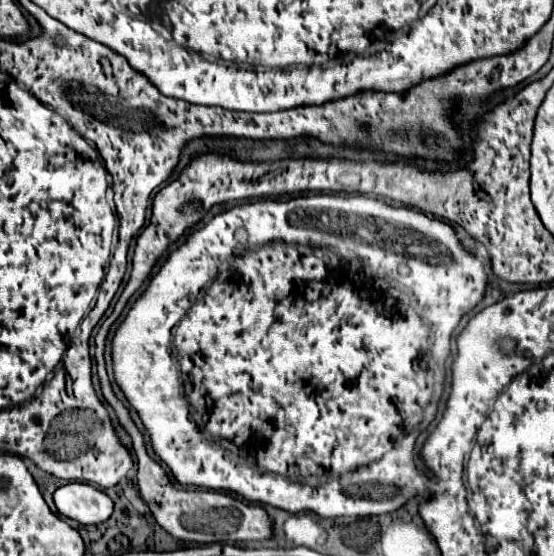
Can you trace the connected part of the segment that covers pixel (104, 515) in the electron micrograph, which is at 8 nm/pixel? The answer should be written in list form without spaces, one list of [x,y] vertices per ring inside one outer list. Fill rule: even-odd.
[[[67,483],[55,491],[53,499],[61,515],[81,525],[103,523],[113,513],[111,497],[85,483]]]

